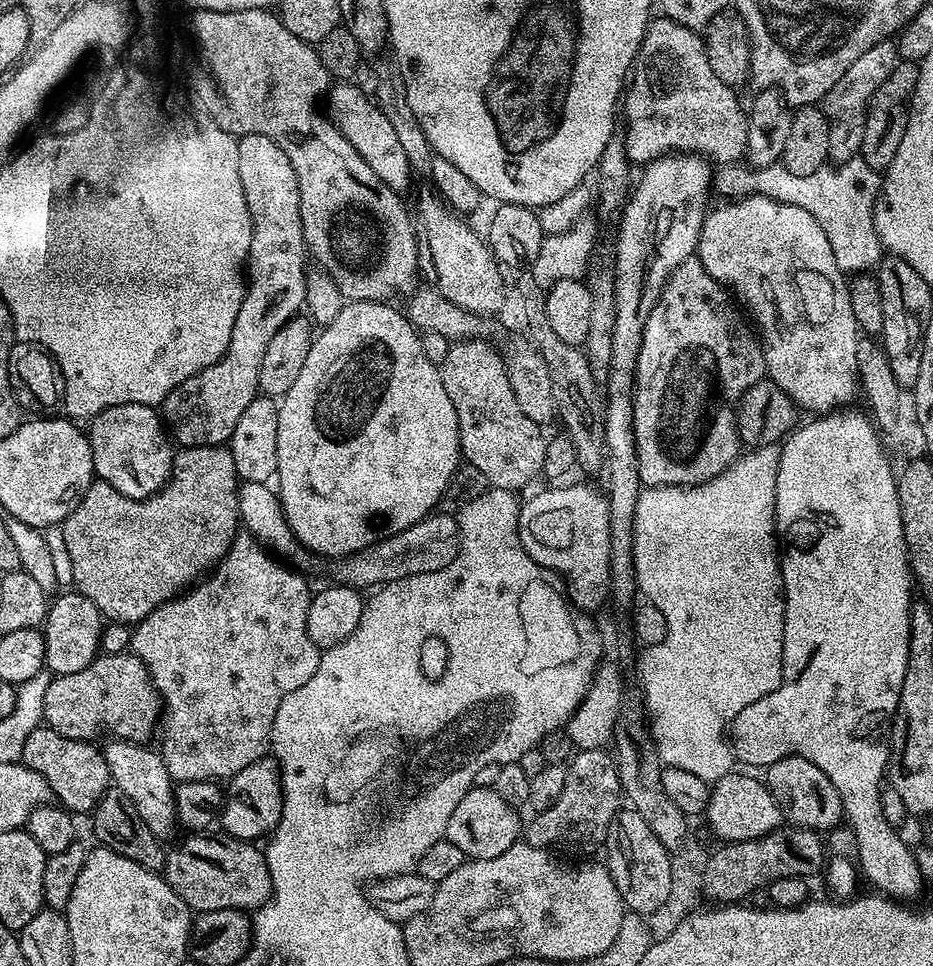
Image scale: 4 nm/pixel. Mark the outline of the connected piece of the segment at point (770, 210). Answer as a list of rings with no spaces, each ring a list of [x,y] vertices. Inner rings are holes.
[[[751,195],[721,205],[704,217],[698,258],[706,266],[706,274],[737,297],[740,295],[746,312],[748,307],[747,315],[756,316],[767,379],[774,381],[796,403],[797,409],[812,412],[808,414],[847,409],[851,405],[848,403],[862,392],[858,370],[860,340],[850,306],[849,281],[835,262],[825,231],[809,211],[768,197]]]

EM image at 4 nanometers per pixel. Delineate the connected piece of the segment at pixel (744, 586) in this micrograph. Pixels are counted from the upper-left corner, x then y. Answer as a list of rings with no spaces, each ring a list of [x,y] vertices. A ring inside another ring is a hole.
[[[766,444],[763,446],[753,447],[751,450],[745,451],[735,462],[729,466],[722,474],[718,474],[714,478],[710,478],[704,484],[691,484],[688,488],[682,486],[662,486],[661,488],[644,488],[638,498],[638,506],[636,507],[636,531],[634,533],[634,548],[637,561],[644,562],[648,560],[648,576],[644,574],[637,575],[636,587],[641,593],[644,592],[647,599],[666,617],[666,638],[660,644],[653,644],[651,647],[655,652],[660,652],[660,656],[664,656],[664,668],[660,668],[660,672],[664,672],[664,676],[660,676],[660,680],[664,680],[664,696],[660,696],[660,684],[656,684],[656,708],[646,709],[646,720],[652,730],[652,736],[656,739],[656,749],[660,755],[661,761],[667,767],[677,768],[678,770],[686,770],[696,777],[702,778],[709,782],[721,780],[723,776],[728,775],[734,768],[734,757],[732,755],[732,746],[726,733],[732,727],[732,720],[738,718],[738,714],[742,714],[742,710],[746,710],[746,706],[750,706],[750,702],[758,702],[758,698],[766,698],[774,690],[778,690],[778,686],[782,682],[782,638],[784,637],[784,579],[780,573],[780,554],[778,551],[778,541],[776,538],[776,483],[778,482],[778,462],[780,461],[780,448],[774,444]]]

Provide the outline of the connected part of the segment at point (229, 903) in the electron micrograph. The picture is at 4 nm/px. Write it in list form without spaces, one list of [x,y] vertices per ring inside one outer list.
[[[205,830],[185,835],[181,844],[167,849],[164,858],[163,877],[168,885],[187,902],[193,913],[210,910],[234,910],[248,912],[261,908],[272,896],[272,879],[268,870],[268,858],[263,851],[256,849],[255,843],[239,840],[223,830]]]

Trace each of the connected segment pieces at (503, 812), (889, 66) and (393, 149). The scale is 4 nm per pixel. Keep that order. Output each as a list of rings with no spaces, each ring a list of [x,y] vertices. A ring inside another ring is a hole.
[[[473,786],[466,798],[451,808],[446,823],[443,825],[443,835],[469,860],[485,860],[498,858],[498,854],[506,854],[510,846],[514,846],[522,836],[521,814],[505,799],[500,798],[494,788],[478,788]]]
[[[891,39],[878,42],[850,65],[850,70],[846,70],[842,78],[838,78],[838,82],[824,97],[824,117],[830,126],[828,158],[833,165],[840,165],[848,159],[859,157],[862,134],[866,134],[866,114],[870,98],[874,98],[874,90],[878,90],[878,86],[886,82],[890,70],[894,70],[894,66],[900,61],[900,49]]]
[[[340,82],[333,85],[326,96],[326,108],[329,119],[346,138],[358,154],[365,159],[374,174],[395,192],[407,193],[414,171],[409,164],[394,127],[386,118],[377,103],[369,98],[352,82]]]

